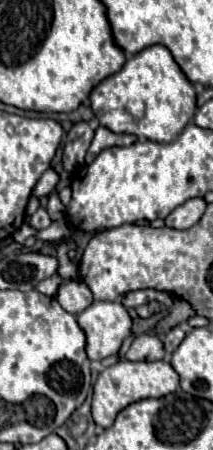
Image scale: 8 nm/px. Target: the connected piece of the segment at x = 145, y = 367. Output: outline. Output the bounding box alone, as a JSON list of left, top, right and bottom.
[93,360,179,428]

